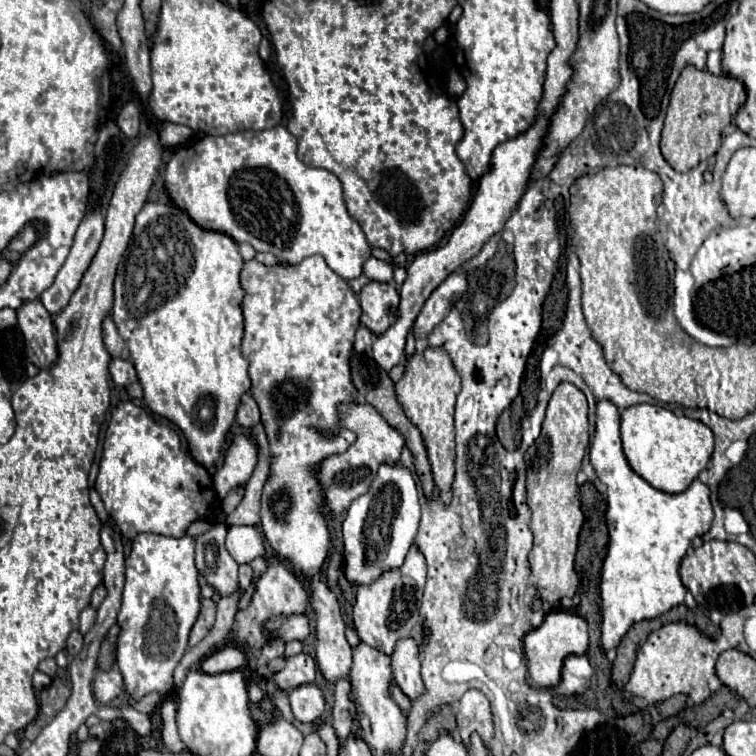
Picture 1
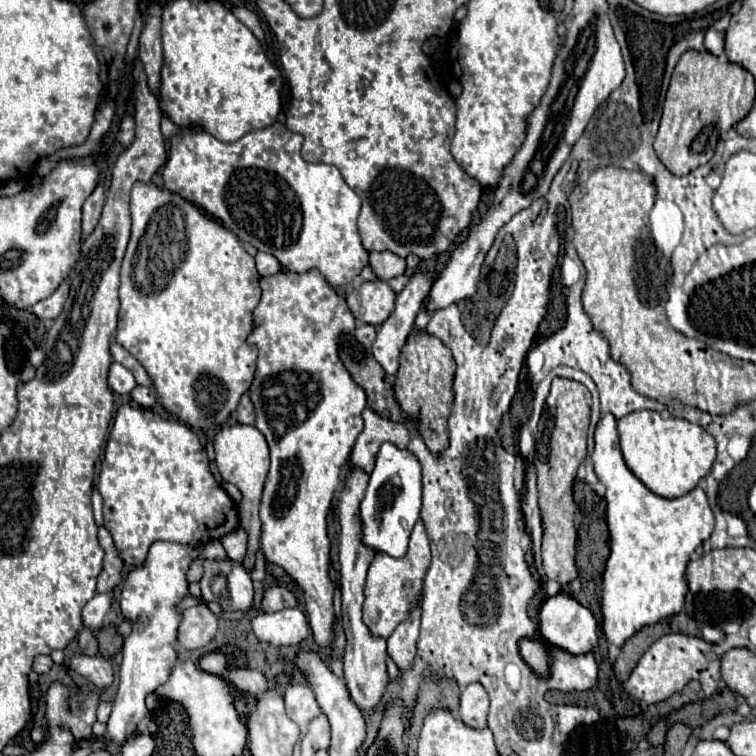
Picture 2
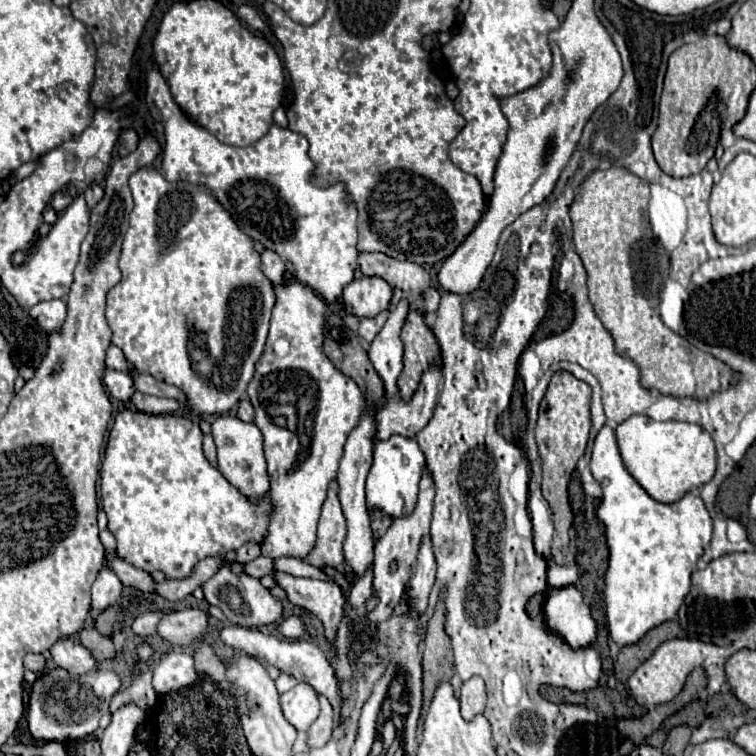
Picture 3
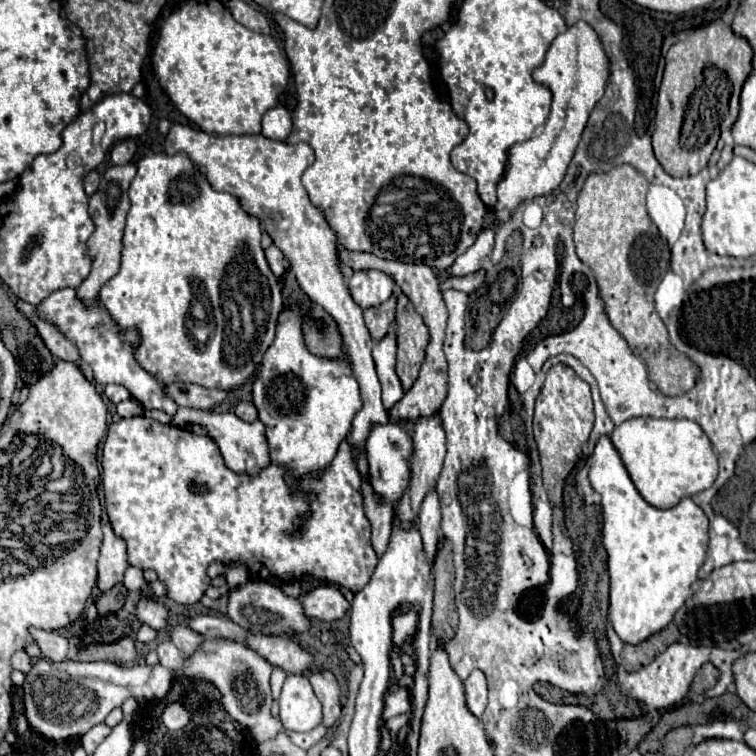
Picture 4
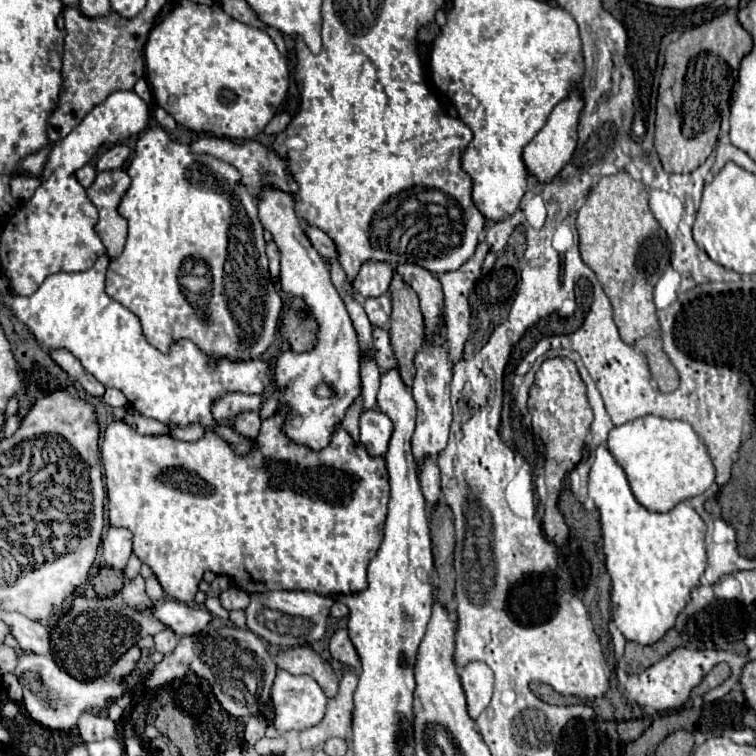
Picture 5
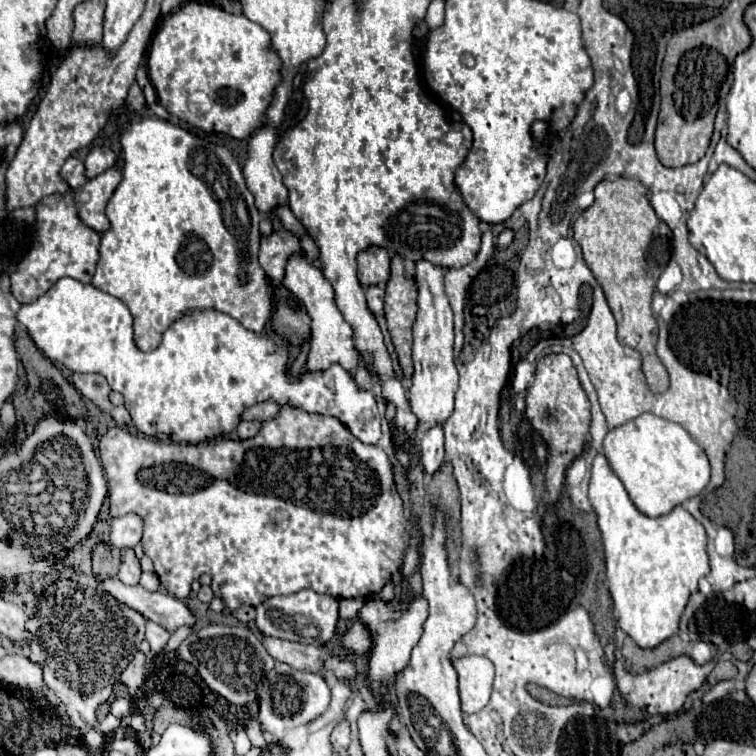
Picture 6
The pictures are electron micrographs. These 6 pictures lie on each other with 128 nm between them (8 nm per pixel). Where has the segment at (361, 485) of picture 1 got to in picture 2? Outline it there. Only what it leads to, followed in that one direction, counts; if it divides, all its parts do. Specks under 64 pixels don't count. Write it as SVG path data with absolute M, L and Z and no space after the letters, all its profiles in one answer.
M370 408L362 412L362 418L364 418L364 430L352 448L350 464L356 464L366 472L372 472L372 464L376 460L380 444L392 442L398 448L404 448L410 442L410 430L404 422L386 420L376 412L372 412Z

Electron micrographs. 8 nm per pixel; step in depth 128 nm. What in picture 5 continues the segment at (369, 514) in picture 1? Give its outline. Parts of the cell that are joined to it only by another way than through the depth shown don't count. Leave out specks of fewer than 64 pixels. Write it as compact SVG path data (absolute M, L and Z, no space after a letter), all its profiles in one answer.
M380 410L360 412L360 444L372 456L384 456L392 436L392 422Z

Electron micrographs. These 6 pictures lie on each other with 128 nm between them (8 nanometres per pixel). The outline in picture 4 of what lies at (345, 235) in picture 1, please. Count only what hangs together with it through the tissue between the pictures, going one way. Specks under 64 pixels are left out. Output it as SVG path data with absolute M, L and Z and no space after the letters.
M172 124L166 136L166 154L178 154L178 152L188 154L188 158L196 164L196 168L200 168L206 174L212 188L234 194L246 212L250 212L252 216L264 222L274 244L288 258L300 288L310 296L310 300L320 304L336 320L338 330L342 334L344 348L354 368L354 376L360 384L362 400L364 400L364 406L356 414L352 422L352 432L348 436L348 442L356 452L356 446L366 444L366 436L374 424L388 422L388 412L382 406L380 382L372 360L374 340L364 324L360 306L352 300L348 288L344 286L344 276L338 270L336 234L324 220L322 210L310 202L308 192L300 182L304 170L310 166L310 162L314 162L312 148L304 142L286 144L286 142L270 140L262 134L216 136L216 134L206 134L202 130L196 130L192 126Z

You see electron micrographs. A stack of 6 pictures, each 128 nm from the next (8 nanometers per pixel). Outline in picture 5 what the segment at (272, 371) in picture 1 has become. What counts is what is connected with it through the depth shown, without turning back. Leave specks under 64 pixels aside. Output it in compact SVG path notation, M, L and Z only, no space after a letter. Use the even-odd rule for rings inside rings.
M262 188L258 196L258 216L266 230L272 232L272 238L282 254L280 262L280 286L284 292L302 298L312 314L316 316L316 346L310 352L296 354L286 350L278 356L274 382L278 388L284 388L282 402L288 404L290 416L286 418L284 432L292 442L304 444L312 450L320 450L330 442L330 434L336 424L342 422L348 406L360 394L360 348L356 330L346 312L346 306L330 280L330 272L322 256L314 250L306 238L300 220L294 212L292 196L278 188ZM320 382L328 382L336 388L336 394L330 398L318 398L314 394Z

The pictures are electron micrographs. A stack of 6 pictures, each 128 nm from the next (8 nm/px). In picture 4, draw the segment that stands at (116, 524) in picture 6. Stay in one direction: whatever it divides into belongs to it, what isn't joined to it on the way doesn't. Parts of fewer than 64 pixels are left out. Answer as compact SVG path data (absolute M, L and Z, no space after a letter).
M110 523L104 525L103 534L102 552L98 558L100 592L110 590L114 584L120 584L126 568L130 566L126 560L126 542L114 534Z

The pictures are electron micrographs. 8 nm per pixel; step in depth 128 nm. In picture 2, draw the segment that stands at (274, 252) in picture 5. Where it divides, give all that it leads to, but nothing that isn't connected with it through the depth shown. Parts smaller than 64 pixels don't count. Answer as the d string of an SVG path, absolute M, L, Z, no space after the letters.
M266 252L256 254L256 268L258 268L260 276L274 276L276 272L282 270L280 262L272 254L266 254Z

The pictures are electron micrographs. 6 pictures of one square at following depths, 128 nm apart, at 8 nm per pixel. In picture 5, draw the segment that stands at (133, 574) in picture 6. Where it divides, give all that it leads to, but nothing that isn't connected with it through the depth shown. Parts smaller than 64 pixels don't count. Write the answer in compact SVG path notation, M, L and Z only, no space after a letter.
M136 576L136 578L132 578L132 580L126 580L120 592L122 592L124 602L126 602L128 606L134 606L134 608L140 610L140 612L146 612L146 610L152 606L150 598L148 598L146 592L144 592L144 578L142 578L142 576Z

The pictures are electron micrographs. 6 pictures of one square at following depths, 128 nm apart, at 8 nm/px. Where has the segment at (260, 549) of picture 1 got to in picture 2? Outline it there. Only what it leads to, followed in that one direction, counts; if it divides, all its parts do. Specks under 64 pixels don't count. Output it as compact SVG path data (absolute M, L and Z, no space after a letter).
M238 528L236 532L226 534L226 536L222 538L222 544L224 544L224 548L226 548L226 554L228 554L232 560L238 562L238 560L242 560L244 554L246 554L248 534L246 534L242 528Z

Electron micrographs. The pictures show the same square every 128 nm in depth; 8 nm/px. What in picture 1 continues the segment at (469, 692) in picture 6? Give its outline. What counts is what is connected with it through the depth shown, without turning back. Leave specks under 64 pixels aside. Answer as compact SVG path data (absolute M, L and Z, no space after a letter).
M468 690L458 702L458 736L466 742L472 732L478 732L486 744L492 740L492 714L488 698L480 690Z

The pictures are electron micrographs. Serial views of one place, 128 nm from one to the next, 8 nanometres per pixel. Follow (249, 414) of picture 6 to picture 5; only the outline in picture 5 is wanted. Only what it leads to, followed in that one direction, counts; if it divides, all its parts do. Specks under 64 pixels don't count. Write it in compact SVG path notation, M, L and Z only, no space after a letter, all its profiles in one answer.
M226 394L224 398L220 398L214 408L212 414L218 422L226 420L226 418L234 418L242 412L260 412L262 408L262 396L256 394Z

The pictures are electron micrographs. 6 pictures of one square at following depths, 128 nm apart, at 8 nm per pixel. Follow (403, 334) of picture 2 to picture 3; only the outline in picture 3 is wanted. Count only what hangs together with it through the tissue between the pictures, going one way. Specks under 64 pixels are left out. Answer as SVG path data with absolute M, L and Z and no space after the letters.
M400 300L388 316L388 322L380 330L380 334L374 338L368 350L368 358L374 364L374 370L384 382L384 392L386 398L398 394L398 374L402 372L402 340L400 340L400 330L404 326L406 314L408 314L408 300Z

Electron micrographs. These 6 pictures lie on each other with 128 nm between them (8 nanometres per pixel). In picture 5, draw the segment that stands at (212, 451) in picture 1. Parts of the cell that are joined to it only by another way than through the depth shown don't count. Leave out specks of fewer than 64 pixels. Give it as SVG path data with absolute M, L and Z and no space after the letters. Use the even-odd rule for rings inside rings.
M148 128L138 136L134 154L132 154L132 160L130 160L130 166L128 166L126 172L128 172L132 182L130 182L130 188L126 190L126 194L120 200L118 212L128 222L128 238L126 238L122 254L116 256L114 260L110 260L110 264L108 264L106 294L110 298L118 300L120 304L124 304L128 310L132 310L140 318L142 332L144 332L146 340L164 354L168 352L170 344L176 338L190 338L194 344L198 344L204 352L208 352L212 356L228 356L232 360L254 360L254 358L262 356L276 336L278 318L280 318L280 312L282 312L282 300L280 300L280 296L274 288L274 282L270 280L270 272L268 272L268 258L266 258L266 252L264 252L266 242L262 238L264 228L258 220L258 208L256 208L258 202L240 182L238 170L228 162L218 160L216 156L192 154L188 144L180 144L180 142L172 140L164 128ZM188 292L200 292L200 306L190 298Z

